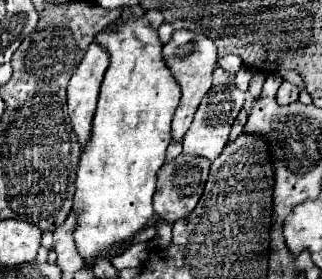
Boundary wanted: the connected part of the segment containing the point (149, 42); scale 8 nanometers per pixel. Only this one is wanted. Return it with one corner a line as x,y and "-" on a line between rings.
145,16
121,24
111,22
95,36
95,40
109,52
109,68
101,84
99,104
93,118
93,136
81,154
75,180
73,210
79,214
75,244
85,260
95,260
103,252
125,248
127,240
135,232
141,232
151,220
157,170
165,164
165,150
171,142
171,118
181,98
181,88
163,60
163,42

